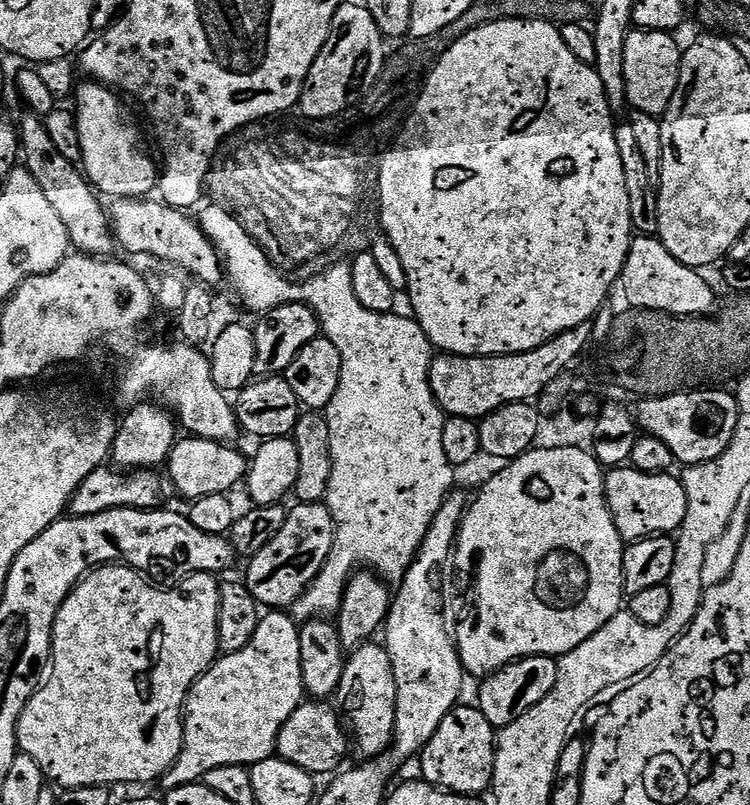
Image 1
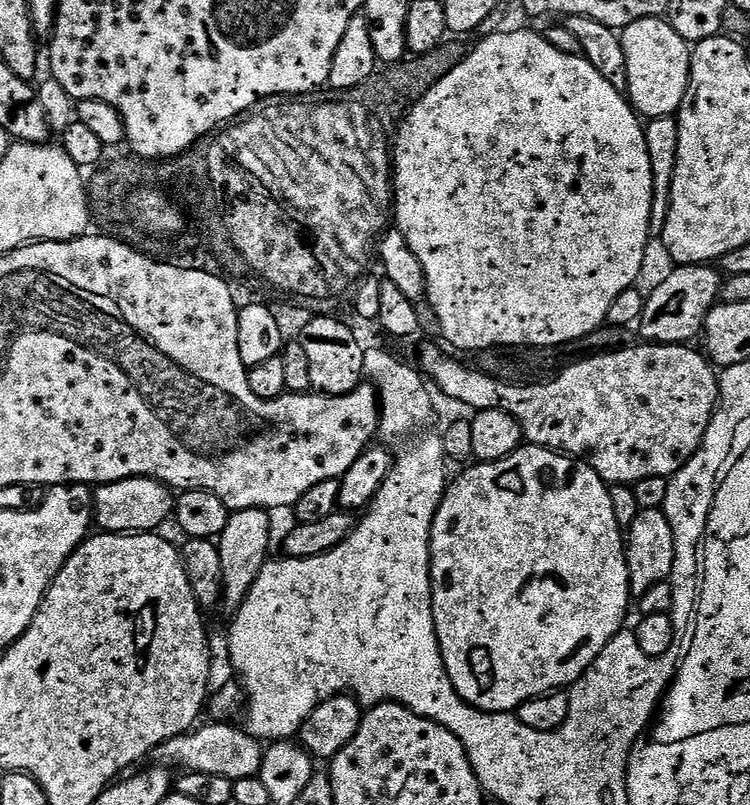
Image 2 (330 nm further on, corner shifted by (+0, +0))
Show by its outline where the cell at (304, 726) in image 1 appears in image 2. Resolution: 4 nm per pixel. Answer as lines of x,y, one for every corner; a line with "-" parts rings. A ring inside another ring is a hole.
211,722
203,728
197,727
183,736
175,736
162,746
163,763
168,766
177,764
188,772
201,772
218,778
238,781
242,778
259,775
261,762
264,761
263,745
243,727
235,728
232,722

